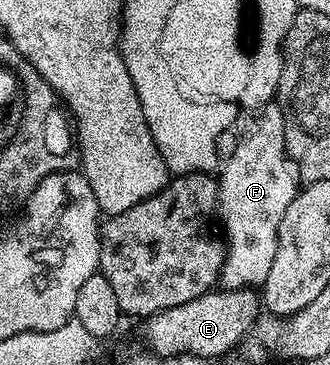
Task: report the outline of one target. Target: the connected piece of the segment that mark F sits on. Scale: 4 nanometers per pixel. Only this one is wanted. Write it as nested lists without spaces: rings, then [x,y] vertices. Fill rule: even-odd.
[[[273,101],[253,110],[248,120],[243,120],[244,128],[240,131],[240,140],[228,160],[223,160],[224,172],[218,175],[218,223],[224,226],[222,239],[226,244],[224,264],[220,270],[219,286],[226,291],[237,291],[243,287],[263,288],[266,273],[270,273],[270,265],[274,265],[274,253],[278,249],[278,225],[282,221],[282,213],[294,201],[296,192],[300,190],[300,170],[288,155],[286,149],[286,133],[284,118],[279,103]]]

